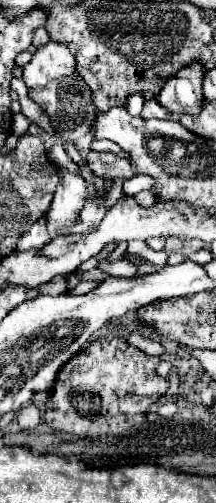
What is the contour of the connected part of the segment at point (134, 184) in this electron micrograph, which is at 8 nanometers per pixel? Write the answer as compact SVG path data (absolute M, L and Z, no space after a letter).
M138 174L138 176L124 182L124 192L130 194L130 196L134 196L134 194L138 194L142 190L154 190L154 178Z

